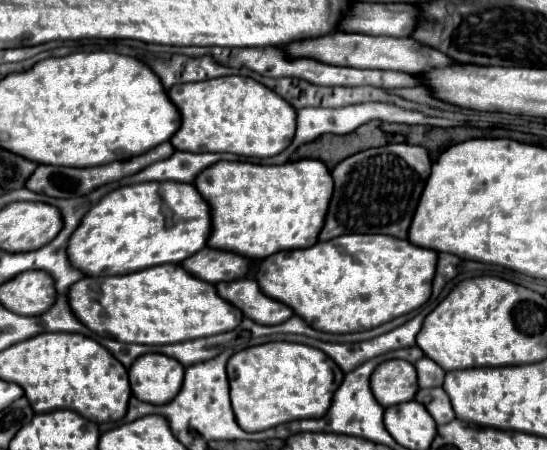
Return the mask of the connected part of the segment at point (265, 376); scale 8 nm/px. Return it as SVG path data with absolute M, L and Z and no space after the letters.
M268 342L236 352L228 360L230 398L236 422L246 432L260 432L298 418L322 418L342 384L344 372L318 348L292 342Z

